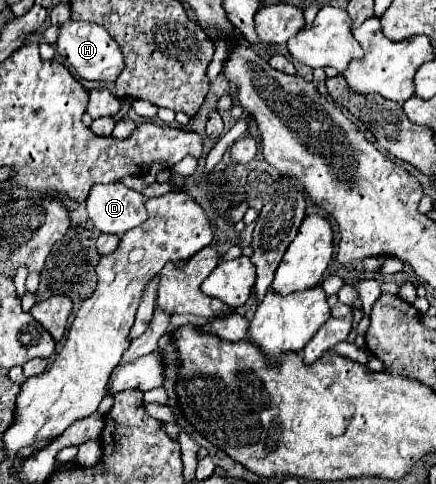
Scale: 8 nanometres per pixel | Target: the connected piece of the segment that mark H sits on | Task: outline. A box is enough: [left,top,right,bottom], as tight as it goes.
[57,21,123,83]

